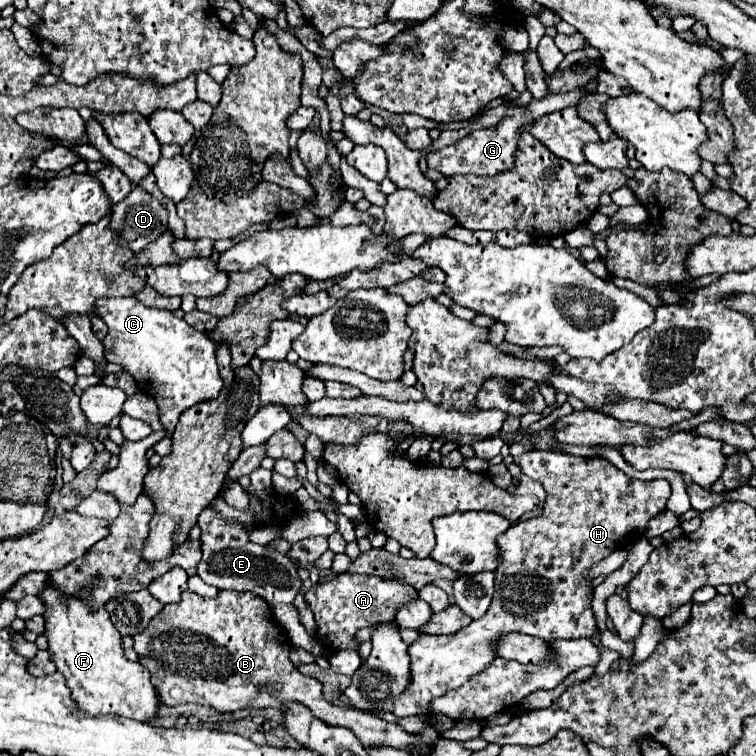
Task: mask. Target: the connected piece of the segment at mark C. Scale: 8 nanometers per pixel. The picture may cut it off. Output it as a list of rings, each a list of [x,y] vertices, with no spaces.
[[[120,297],[120,299],[100,299],[96,301],[96,317],[100,317],[108,325],[108,335],[104,337],[104,357],[108,363],[122,365],[134,379],[142,379],[142,389],[156,399],[160,407],[160,423],[170,435],[178,423],[178,417],[188,407],[202,403],[206,399],[216,399],[222,389],[222,377],[216,365],[216,345],[208,341],[208,335],[190,327],[184,319],[178,319],[172,311],[152,309],[140,303],[136,297]]]

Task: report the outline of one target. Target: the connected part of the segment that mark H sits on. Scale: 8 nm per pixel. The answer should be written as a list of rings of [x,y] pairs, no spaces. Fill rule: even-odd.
[[[534,449],[514,457],[514,463],[522,469],[522,473],[542,483],[542,487],[546,489],[548,495],[544,509],[534,519],[518,521],[514,525],[514,533],[510,525],[508,531],[496,539],[498,569],[494,579],[494,601],[488,607],[486,615],[452,635],[420,635],[408,647],[412,685],[408,685],[408,689],[400,693],[400,697],[396,697],[396,705],[392,709],[396,717],[424,713],[432,699],[444,695],[450,689],[458,689],[474,673],[480,673],[496,657],[492,647],[494,641],[504,633],[518,631],[532,637],[540,637],[544,641],[592,637],[594,633],[598,633],[598,625],[590,609],[592,585],[582,581],[586,569],[590,569],[598,561],[598,557],[608,557],[612,551],[624,549],[634,537],[642,537],[648,527],[648,521],[666,509],[666,501],[670,497],[670,483],[666,479],[630,479],[602,457],[576,457]]]

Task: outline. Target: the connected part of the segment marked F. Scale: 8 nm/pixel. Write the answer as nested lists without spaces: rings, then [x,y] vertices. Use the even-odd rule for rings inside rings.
[[[48,581],[38,599],[46,607],[44,637],[48,639],[50,659],[64,675],[78,707],[90,715],[112,713],[142,723],[150,721],[158,711],[158,695],[150,683],[150,673],[140,663],[132,663],[124,657],[120,645],[122,635],[112,625],[108,611],[104,607],[94,611],[80,599],[66,597],[64,593],[56,591],[52,581]]]

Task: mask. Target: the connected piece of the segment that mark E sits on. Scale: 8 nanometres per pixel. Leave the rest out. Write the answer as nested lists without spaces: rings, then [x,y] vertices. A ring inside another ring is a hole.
[[[206,507],[200,517],[198,517],[198,527],[202,531],[200,543],[202,543],[202,559],[198,563],[198,575],[204,579],[204,583],[214,585],[218,589],[234,589],[234,591],[252,591],[258,597],[262,597],[276,621],[282,625],[286,637],[306,649],[312,655],[324,655],[324,649],[306,633],[306,629],[300,625],[298,611],[294,609],[292,601],[298,595],[302,581],[298,577],[296,565],[282,553],[276,551],[266,551],[262,545],[254,545],[248,539],[246,529],[240,523],[226,523],[224,519],[220,521],[220,515],[212,507]]]

